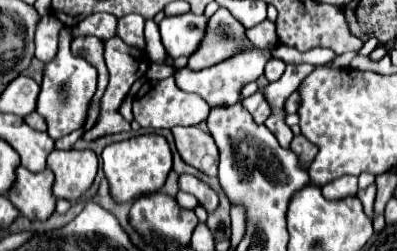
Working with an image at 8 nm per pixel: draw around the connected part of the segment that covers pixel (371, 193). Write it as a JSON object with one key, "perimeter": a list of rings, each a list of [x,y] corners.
{"perimeter":[[[369,185],[367,189],[359,189],[357,191],[357,197],[361,199],[363,203],[363,209],[369,217],[373,217],[373,201],[375,201],[375,193],[377,193],[377,187],[375,185]]]}

